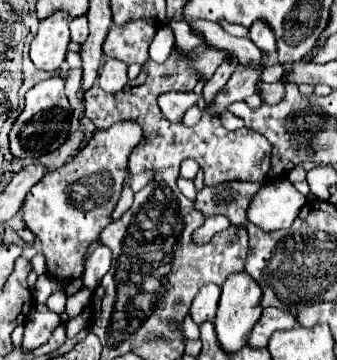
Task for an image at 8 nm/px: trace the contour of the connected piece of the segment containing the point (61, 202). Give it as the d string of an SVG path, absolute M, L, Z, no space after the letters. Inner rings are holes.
M120 122L106 132L96 132L94 138L74 156L72 162L48 172L26 196L22 218L28 230L40 240L46 258L46 274L58 282L68 282L80 276L82 258L88 246L112 222L112 210L120 198L128 176L128 154L142 138L142 128L136 122Z

